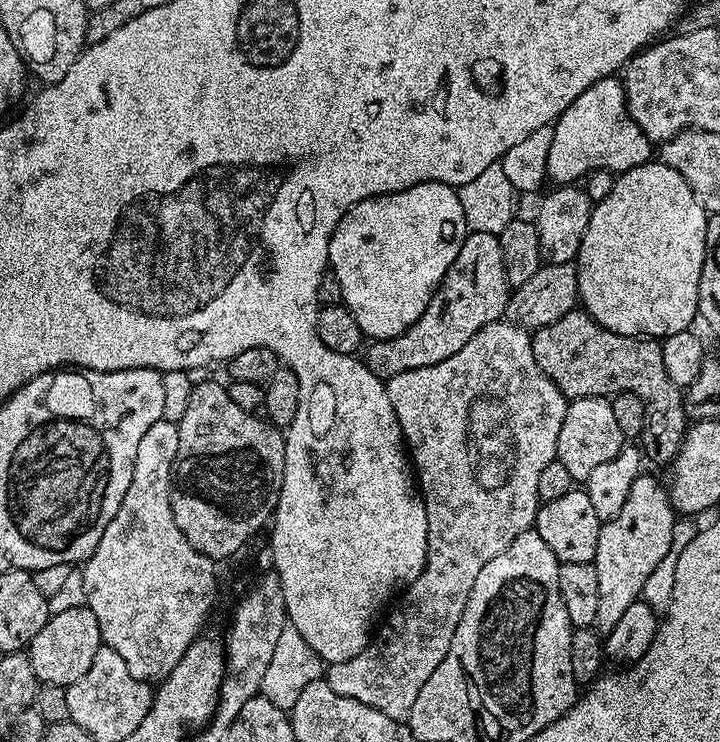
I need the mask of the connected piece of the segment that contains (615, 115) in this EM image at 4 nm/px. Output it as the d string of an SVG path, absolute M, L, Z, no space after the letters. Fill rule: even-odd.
M607 76L582 90L556 121L552 128L547 179L553 180L551 183L556 186L572 186L593 172L619 174L649 163L653 156L652 141L646 138L638 122L628 113L623 79Z

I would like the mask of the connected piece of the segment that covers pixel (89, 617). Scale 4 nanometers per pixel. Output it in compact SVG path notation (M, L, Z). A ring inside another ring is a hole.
M83 606L49 615L46 626L42 626L38 634L34 634L26 654L41 685L53 684L66 690L71 684L78 682L78 678L82 678L86 670L90 670L90 662L94 662L94 654L98 654L101 646L98 618L94 618L87 606Z

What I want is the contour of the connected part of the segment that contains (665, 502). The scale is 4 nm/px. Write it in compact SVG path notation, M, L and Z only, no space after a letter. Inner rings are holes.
M642 474L631 486L630 495L622 510L612 519L605 521L599 530L598 549L595 550L593 564L598 570L598 618L595 622L597 631L607 634L618 624L627 607L631 606L644 591L646 579L654 567L662 562L669 553L673 541L673 526L676 521L676 511L672 507L667 487L648 474ZM604 584L616 584L616 592L612 592L612 600L608 600L608 592L604 592Z

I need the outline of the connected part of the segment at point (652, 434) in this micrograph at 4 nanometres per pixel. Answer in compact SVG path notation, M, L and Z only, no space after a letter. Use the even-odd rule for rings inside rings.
M583 310L562 314L558 322L535 329L531 337L534 362L538 362L542 374L551 378L569 401L587 396L611 398L620 392L633 392L642 398L646 406L642 451L651 463L653 460L656 464L671 465L690 421L684 409L684 392L670 382L670 374L666 374L659 339L614 334Z

